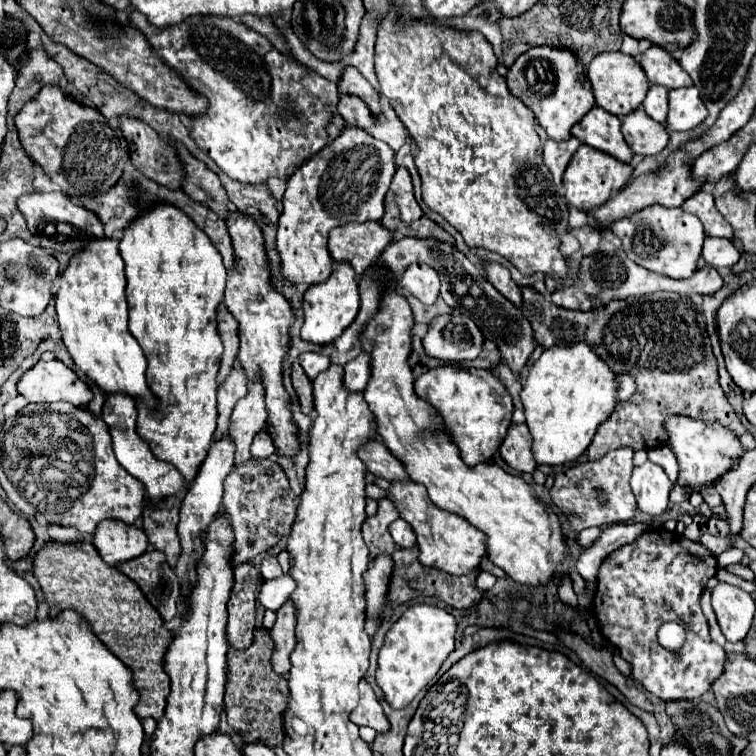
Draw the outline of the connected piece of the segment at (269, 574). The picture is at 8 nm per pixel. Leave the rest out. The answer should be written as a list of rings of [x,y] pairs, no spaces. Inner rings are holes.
[[[265,555],[265,557],[263,557],[263,561],[261,561],[261,573],[263,573],[263,577],[265,577],[265,579],[273,579],[273,577],[283,575],[275,555]]]

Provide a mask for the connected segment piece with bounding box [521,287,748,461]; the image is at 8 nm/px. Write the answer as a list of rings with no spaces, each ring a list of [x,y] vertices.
[[[521,287],[521,295],[523,295],[521,311],[531,321],[539,345],[543,345],[547,349],[553,345],[585,341],[615,373],[629,373],[637,381],[635,395],[629,401],[617,403],[613,415],[605,423],[601,423],[589,449],[577,461],[595,461],[595,459],[601,459],[605,453],[625,447],[625,445],[633,447],[633,449],[665,445],[667,435],[659,435],[659,431],[663,431],[665,419],[669,415],[687,415],[687,417],[701,419],[701,421],[717,421],[725,427],[728,425],[728,428],[737,437],[748,432],[739,417],[735,415],[733,407],[729,405],[729,401],[719,385],[717,359],[711,349],[703,313],[697,311],[697,307],[693,305],[693,301],[689,297],[681,297],[675,293],[651,293],[651,295],[611,301],[611,303],[607,303],[599,309],[591,309],[591,311],[569,311],[569,309],[553,305],[551,301],[547,301],[547,297],[537,293],[533,287]]]

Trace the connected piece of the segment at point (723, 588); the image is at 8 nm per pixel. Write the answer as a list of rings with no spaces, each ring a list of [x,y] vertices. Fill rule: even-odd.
[[[719,583],[711,591],[711,607],[727,641],[737,643],[747,637],[755,615],[755,601],[747,591]]]

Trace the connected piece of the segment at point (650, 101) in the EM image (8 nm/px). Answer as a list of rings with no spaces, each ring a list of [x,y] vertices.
[[[651,85],[643,101],[643,109],[647,111],[647,115],[659,123],[665,123],[665,117],[667,117],[667,93],[669,91],[663,89],[661,85]]]

